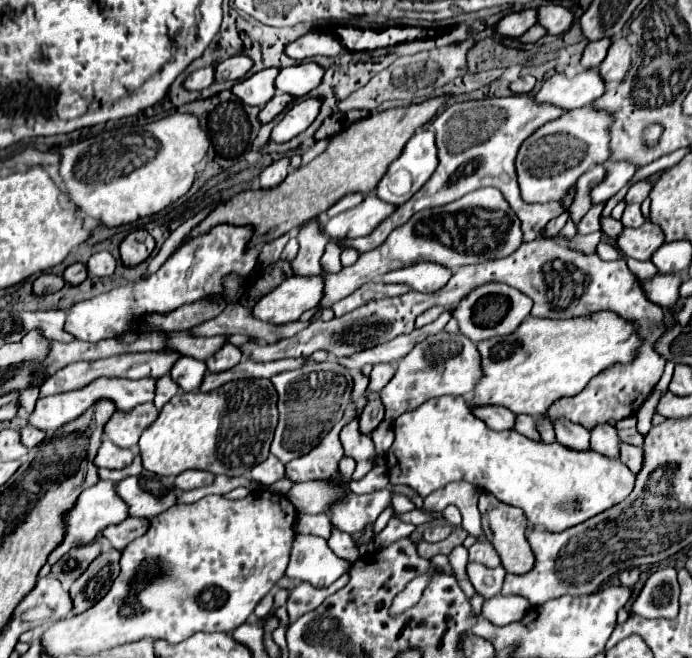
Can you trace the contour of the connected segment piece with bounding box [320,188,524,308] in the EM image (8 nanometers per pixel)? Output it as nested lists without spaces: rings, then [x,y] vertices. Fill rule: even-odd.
[[[480,188],[452,204],[416,212],[404,226],[392,230],[384,244],[370,252],[364,252],[358,262],[342,268],[336,274],[324,274],[326,294],[320,306],[330,308],[334,302],[358,290],[358,286],[378,280],[392,270],[414,266],[418,262],[438,262],[450,270],[456,270],[460,266],[506,258],[522,244],[524,242],[518,216],[506,204],[502,194],[496,188]]]

